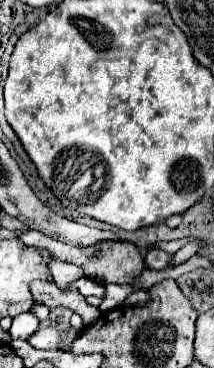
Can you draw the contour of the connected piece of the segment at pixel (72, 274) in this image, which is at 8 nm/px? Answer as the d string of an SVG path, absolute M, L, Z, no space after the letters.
M49 259L47 265L49 265L51 275L55 275L55 285L57 285L59 289L65 289L67 283L83 277L83 275L81 275L81 269L79 269L79 267L73 267L71 263L61 263L61 261L57 261L57 259Z

